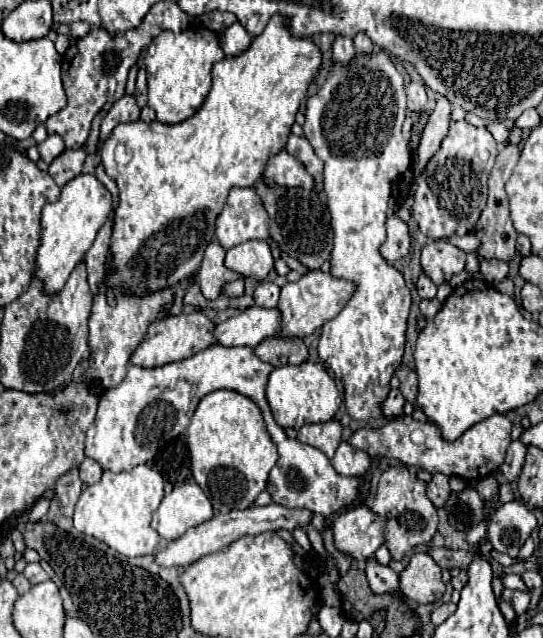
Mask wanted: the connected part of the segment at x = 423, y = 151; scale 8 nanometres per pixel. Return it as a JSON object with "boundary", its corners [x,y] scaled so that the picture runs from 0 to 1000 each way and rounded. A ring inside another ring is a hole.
{"boundary":[[[808,150],[801,172],[794,176],[790,191],[775,210],[775,223],[768,232],[768,257],[761,257],[764,276],[775,273],[775,266],[783,266],[783,260],[790,257],[790,248],[797,248],[797,241],[808,235],[808,229],[823,210],[827,191],[831,191],[831,163],[823,154]]]}

